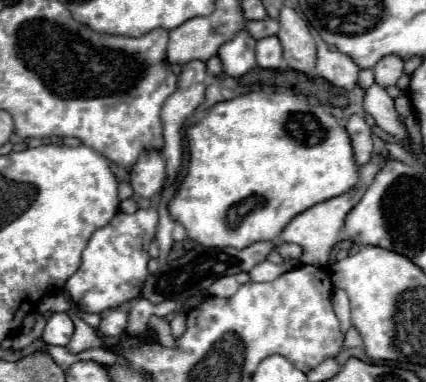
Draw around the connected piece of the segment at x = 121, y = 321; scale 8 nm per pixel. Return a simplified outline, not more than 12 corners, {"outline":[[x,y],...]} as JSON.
{"outline":[[101,312],[99,334],[113,338],[127,328],[127,312]]}

